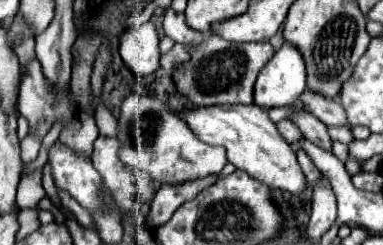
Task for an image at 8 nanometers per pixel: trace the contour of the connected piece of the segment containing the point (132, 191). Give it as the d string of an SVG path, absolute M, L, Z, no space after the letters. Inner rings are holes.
M98 135L92 151L92 165L102 177L104 187L112 193L122 213L138 213L142 205L152 203L156 191L138 191L136 177L118 159L120 143L114 137Z

